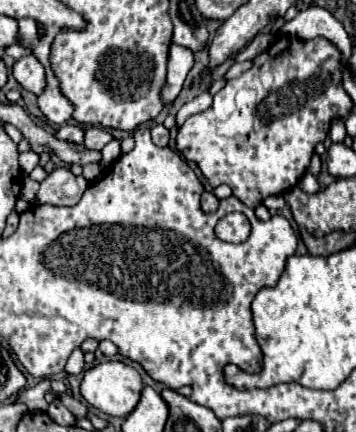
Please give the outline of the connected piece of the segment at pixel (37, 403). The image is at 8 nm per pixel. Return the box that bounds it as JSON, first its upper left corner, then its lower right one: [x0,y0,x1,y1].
[18,380,50,412]

